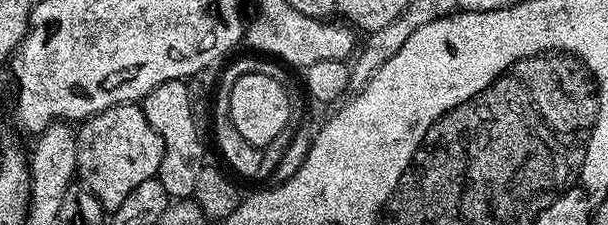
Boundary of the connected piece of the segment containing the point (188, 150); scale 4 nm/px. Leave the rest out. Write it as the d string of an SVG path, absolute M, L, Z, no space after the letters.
M186 80L166 81L142 99L145 119L161 135L163 140L163 158L159 168L158 179L161 187L165 187L168 198L187 199L197 187L197 175L205 164L203 158L203 141L201 131L193 124L193 111L189 111L189 87Z

